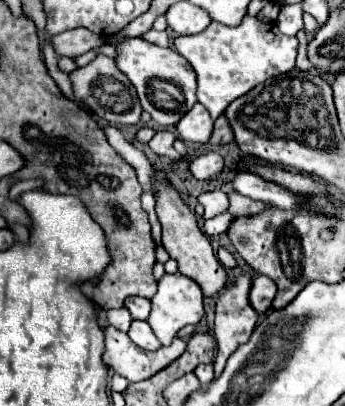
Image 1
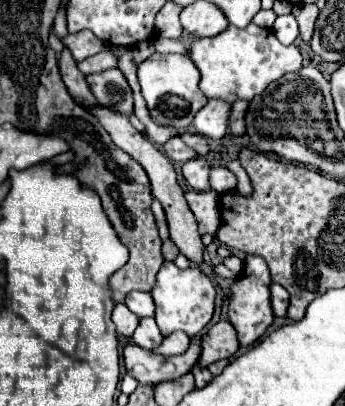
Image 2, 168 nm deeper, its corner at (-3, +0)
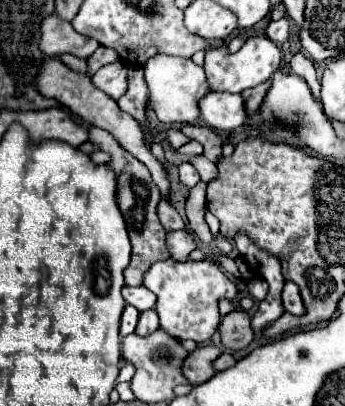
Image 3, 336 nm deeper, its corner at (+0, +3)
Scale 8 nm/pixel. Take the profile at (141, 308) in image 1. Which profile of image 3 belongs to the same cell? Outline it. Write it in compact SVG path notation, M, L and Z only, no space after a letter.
M140 285L140 287L124 287L122 297L124 297L124 301L128 305L136 307L140 313L148 311L148 309L154 309L154 305L156 305L156 297L144 285Z

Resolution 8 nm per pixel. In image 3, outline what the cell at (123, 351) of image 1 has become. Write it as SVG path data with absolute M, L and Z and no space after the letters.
M202 345L198 349L194 349L182 363L182 373L184 377L198 385L198 383L204 383L208 381L216 371L210 367L210 361L214 361L214 357L218 357L222 351L214 345Z

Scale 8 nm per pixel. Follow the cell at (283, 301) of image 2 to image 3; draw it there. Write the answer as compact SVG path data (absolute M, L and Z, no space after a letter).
M286 281L284 289L282 289L282 305L284 305L284 311L288 311L292 315L302 315L304 313L302 299L298 297L298 289L290 281Z

